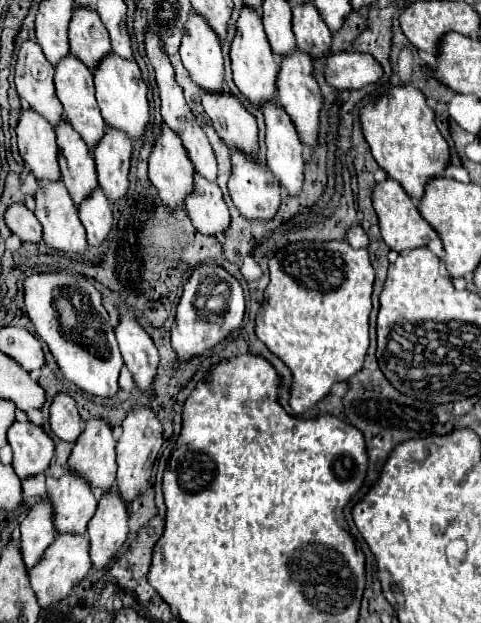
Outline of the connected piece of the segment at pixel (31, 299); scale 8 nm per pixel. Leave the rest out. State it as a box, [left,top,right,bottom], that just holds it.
[23,272,123,396]

